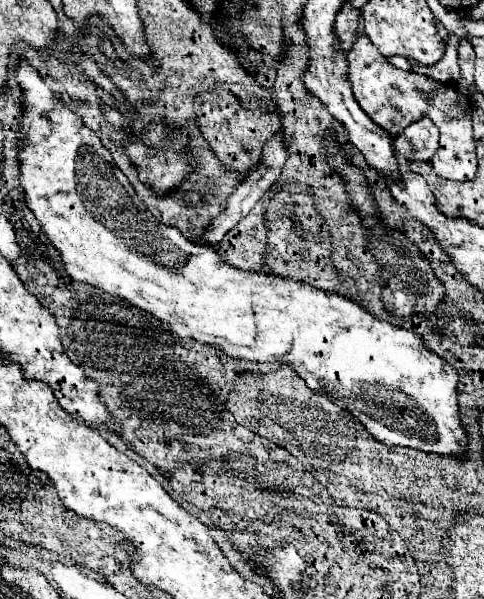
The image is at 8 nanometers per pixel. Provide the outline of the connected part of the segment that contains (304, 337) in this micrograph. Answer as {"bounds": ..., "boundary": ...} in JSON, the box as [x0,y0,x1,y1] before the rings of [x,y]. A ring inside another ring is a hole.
{"bounds":[16,58,468,458],"boundary":[[[20,58],[16,66],[16,80],[22,90],[22,138],[18,152],[20,186],[26,206],[34,212],[42,232],[60,252],[64,270],[72,280],[92,284],[128,300],[132,306],[170,324],[172,332],[180,338],[216,346],[232,358],[290,364],[310,390],[318,392],[340,380],[340,394],[354,396],[354,404],[364,404],[364,412],[354,410],[354,404],[350,404],[352,416],[358,416],[364,428],[386,446],[406,446],[454,458],[466,456],[468,436],[458,410],[458,372],[428,350],[416,332],[378,320],[360,304],[336,292],[324,292],[306,282],[274,274],[266,276],[238,270],[224,262],[210,246],[190,242],[180,230],[160,224],[136,196],[122,170],[114,164],[110,150],[102,146],[100,138],[84,126],[74,110],[52,94],[38,76],[38,70],[24,58]]]}

